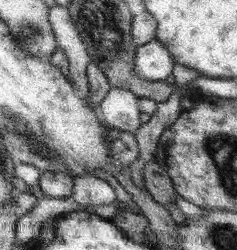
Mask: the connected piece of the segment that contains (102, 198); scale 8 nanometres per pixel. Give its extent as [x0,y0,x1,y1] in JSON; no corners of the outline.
[71,175,116,210]

